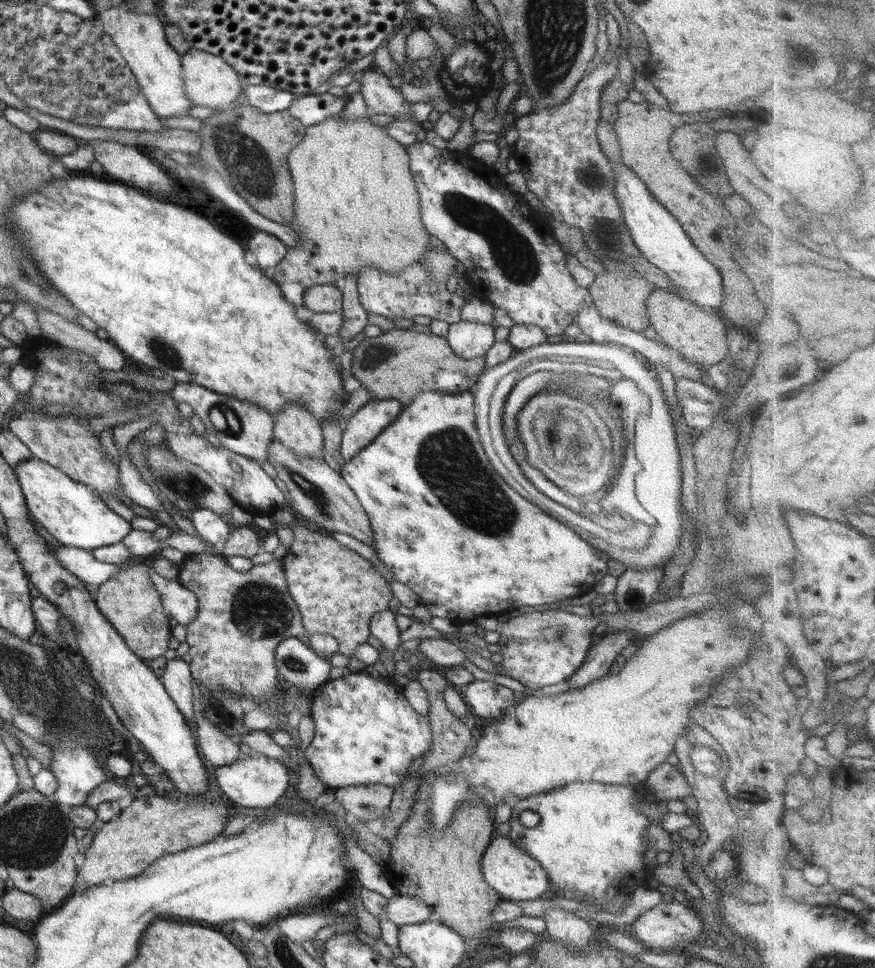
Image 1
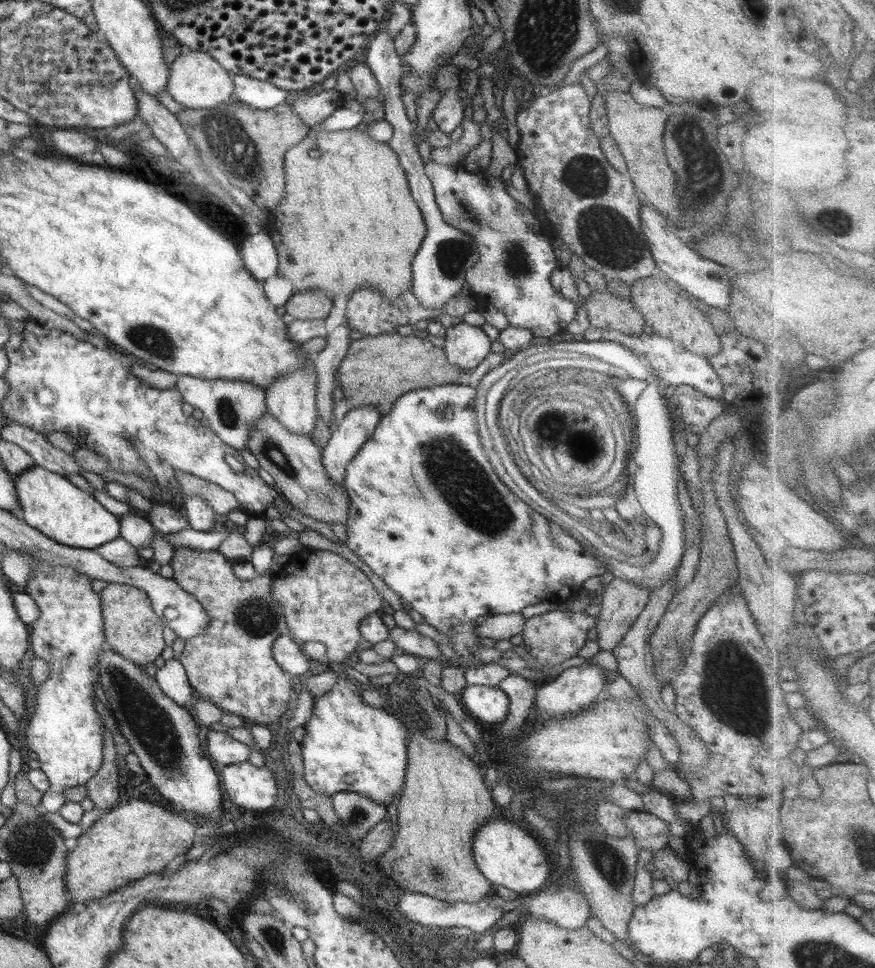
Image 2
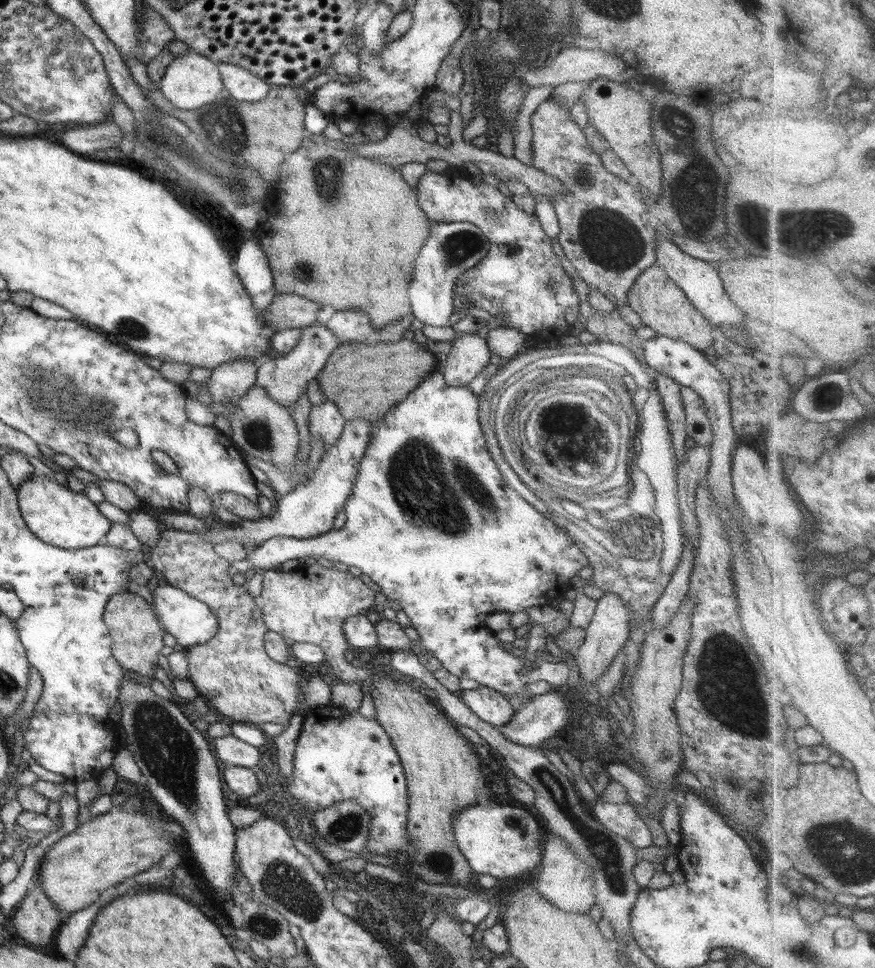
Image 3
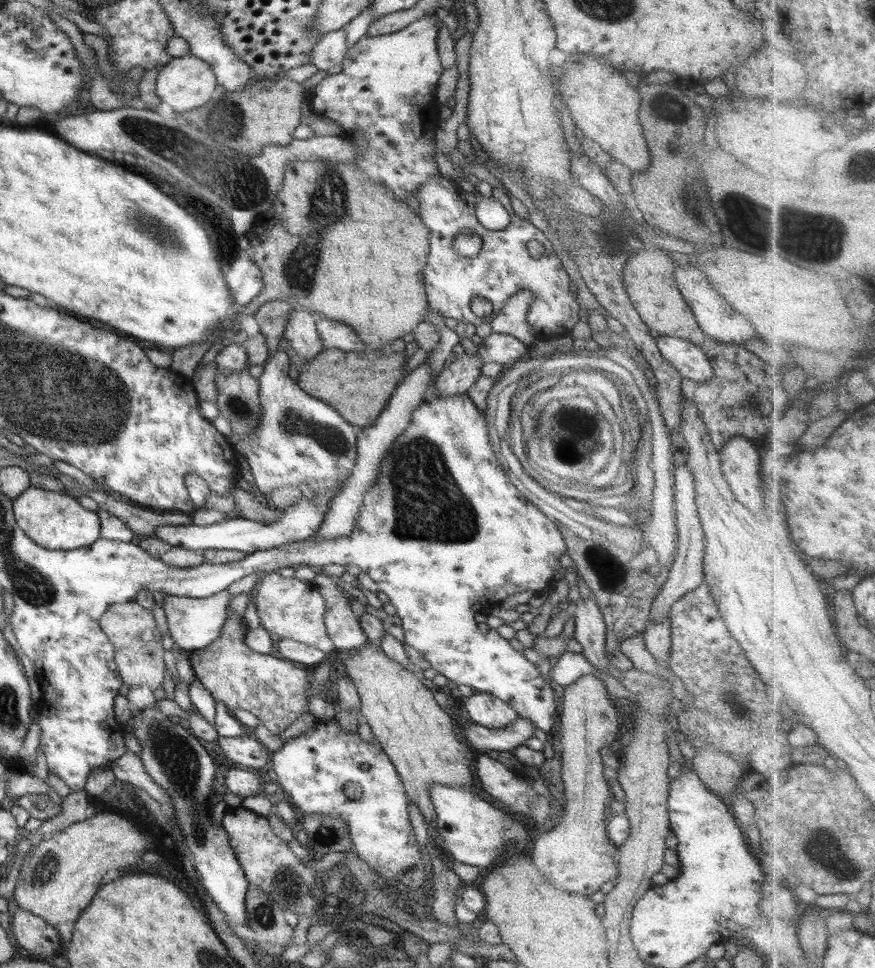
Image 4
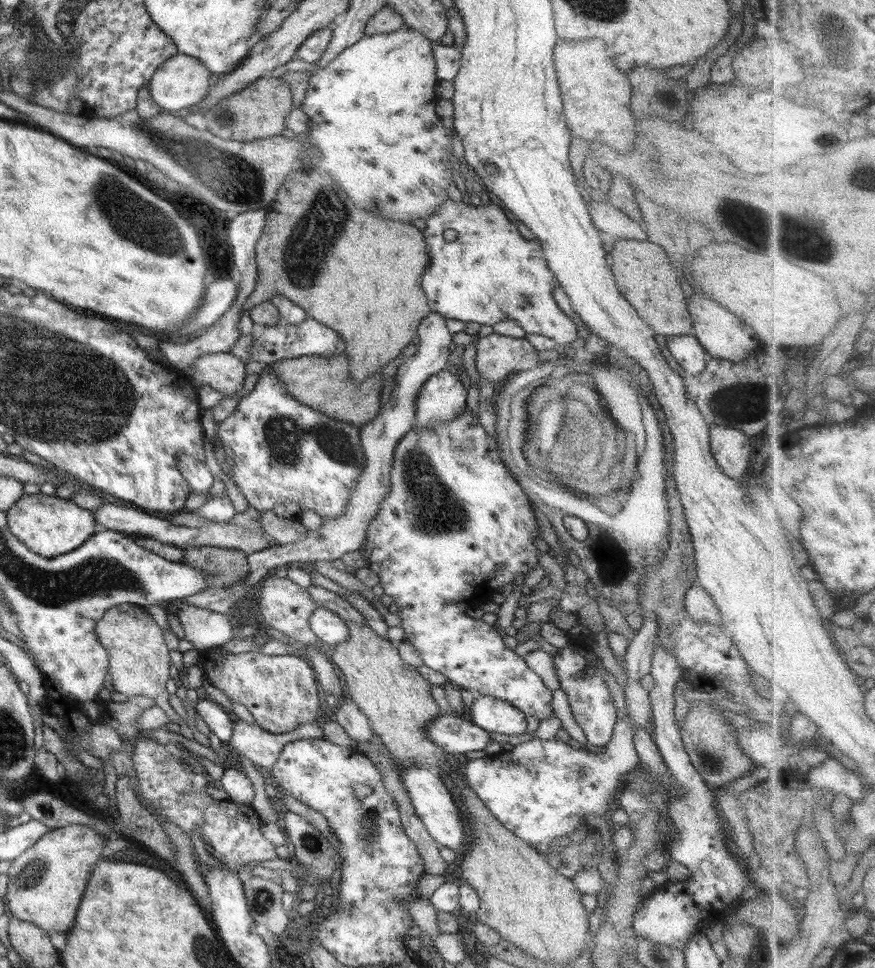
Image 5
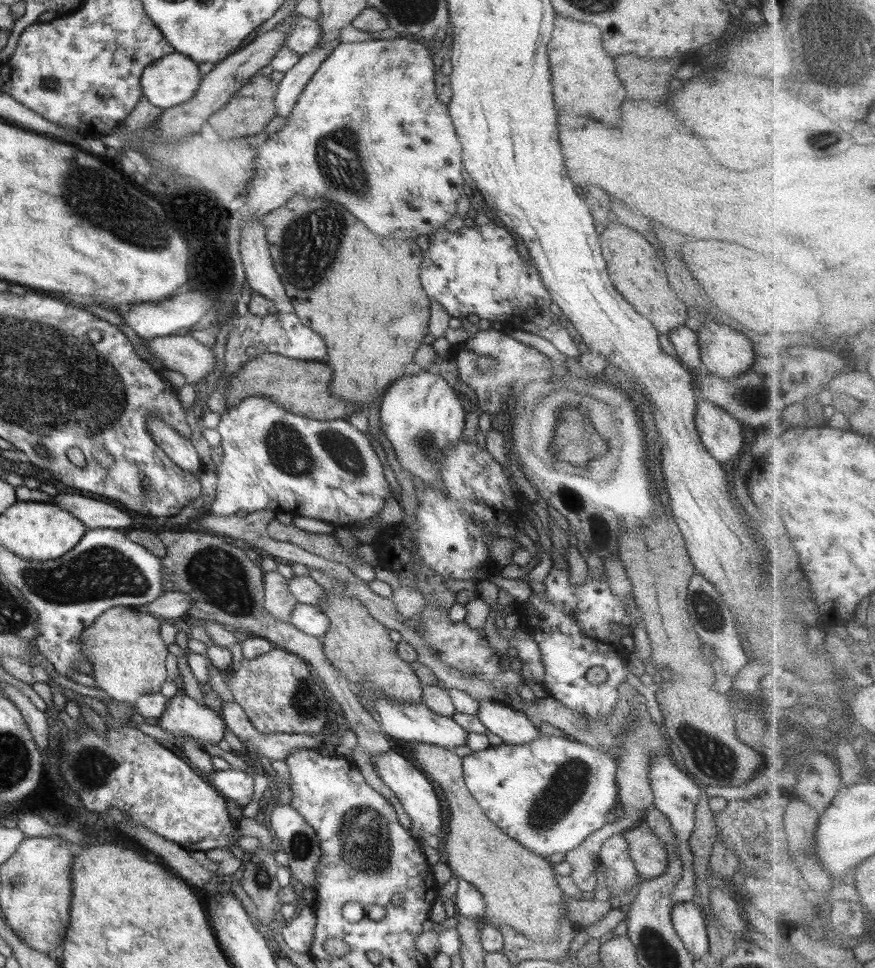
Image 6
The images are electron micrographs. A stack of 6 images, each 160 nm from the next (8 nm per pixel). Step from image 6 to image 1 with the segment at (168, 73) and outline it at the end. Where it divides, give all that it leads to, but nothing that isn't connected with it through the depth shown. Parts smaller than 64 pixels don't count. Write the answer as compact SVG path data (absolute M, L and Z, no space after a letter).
M191 48L181 56L183 87L186 96L193 106L206 106L206 108L228 108L240 92L244 84L240 82L239 74L221 56L214 56L209 52Z

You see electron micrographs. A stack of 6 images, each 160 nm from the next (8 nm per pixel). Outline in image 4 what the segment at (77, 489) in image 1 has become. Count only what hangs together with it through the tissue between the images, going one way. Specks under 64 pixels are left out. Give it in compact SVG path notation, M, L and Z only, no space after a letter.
M44 485L28 487L13 500L15 523L38 546L50 550L74 550L90 546L101 537L100 519L97 511L82 507L74 496L49 491Z

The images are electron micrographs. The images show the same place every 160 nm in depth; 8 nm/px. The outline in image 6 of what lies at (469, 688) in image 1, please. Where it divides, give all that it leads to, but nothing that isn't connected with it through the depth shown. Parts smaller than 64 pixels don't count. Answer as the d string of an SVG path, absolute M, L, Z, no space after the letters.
M482 701L476 715L486 729L502 738L504 744L528 744L542 734L534 721L504 703Z

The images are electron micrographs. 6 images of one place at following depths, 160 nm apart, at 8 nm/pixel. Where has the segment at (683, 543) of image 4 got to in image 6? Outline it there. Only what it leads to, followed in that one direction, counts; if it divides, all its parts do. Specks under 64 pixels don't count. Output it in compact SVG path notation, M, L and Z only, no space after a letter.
M541 734L537 740L533 740L528 744L518 745L491 745L490 748L485 748L482 751L473 752L462 759L463 776L466 787L472 796L478 801L486 816L498 825L500 830L503 830L510 838L517 840L522 846L534 852L538 856L543 856L548 859L551 854L565 854L570 850L578 848L592 832L604 828L606 823L606 816L609 812L615 810L614 802L618 796L618 787L616 787L617 760L615 756L602 752L598 748L587 747L586 744L580 744L571 738L558 737Z

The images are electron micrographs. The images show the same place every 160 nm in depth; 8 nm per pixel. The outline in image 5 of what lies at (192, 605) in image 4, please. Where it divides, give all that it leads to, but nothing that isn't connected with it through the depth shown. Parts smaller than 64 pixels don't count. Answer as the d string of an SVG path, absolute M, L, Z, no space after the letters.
M183 604L175 612L184 629L184 640L190 641L197 651L219 648L236 636L229 615L189 604Z

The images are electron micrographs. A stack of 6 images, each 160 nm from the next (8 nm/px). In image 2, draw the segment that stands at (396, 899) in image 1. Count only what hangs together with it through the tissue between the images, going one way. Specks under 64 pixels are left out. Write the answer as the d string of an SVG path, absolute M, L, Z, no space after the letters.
M404 891L403 894L397 897L397 909L400 909L409 921L426 929L465 927L472 933L480 934L494 928L496 922L505 913L501 908L490 904L486 898L475 903L455 902L450 904L428 895L408 891Z

